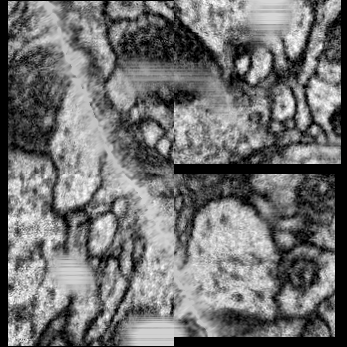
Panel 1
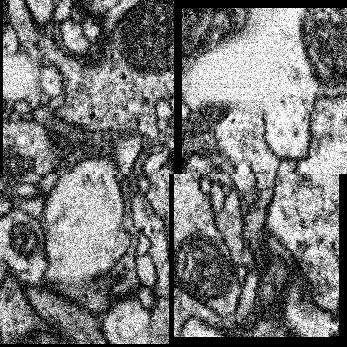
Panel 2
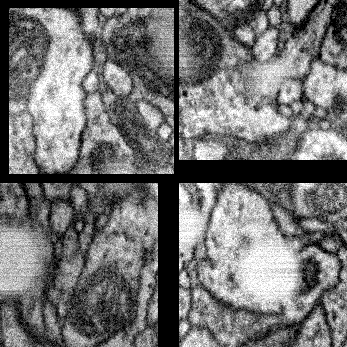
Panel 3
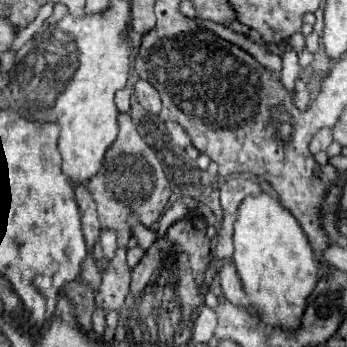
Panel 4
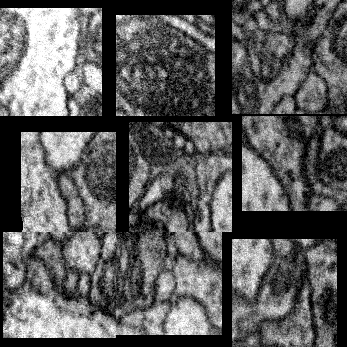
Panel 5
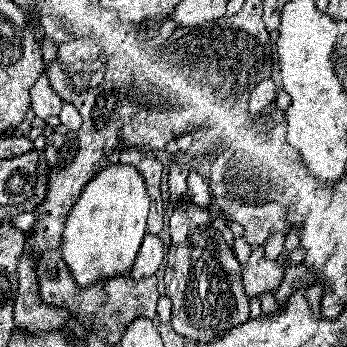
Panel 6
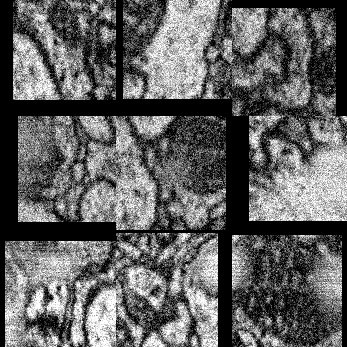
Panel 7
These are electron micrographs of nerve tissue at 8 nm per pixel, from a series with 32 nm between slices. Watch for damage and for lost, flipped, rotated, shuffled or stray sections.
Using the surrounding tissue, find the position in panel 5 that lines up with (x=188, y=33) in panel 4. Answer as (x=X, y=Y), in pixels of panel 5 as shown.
(x=131, y=21)

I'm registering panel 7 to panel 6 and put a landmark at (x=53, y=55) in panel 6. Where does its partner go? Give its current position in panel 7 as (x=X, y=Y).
(x=172, y=282)

